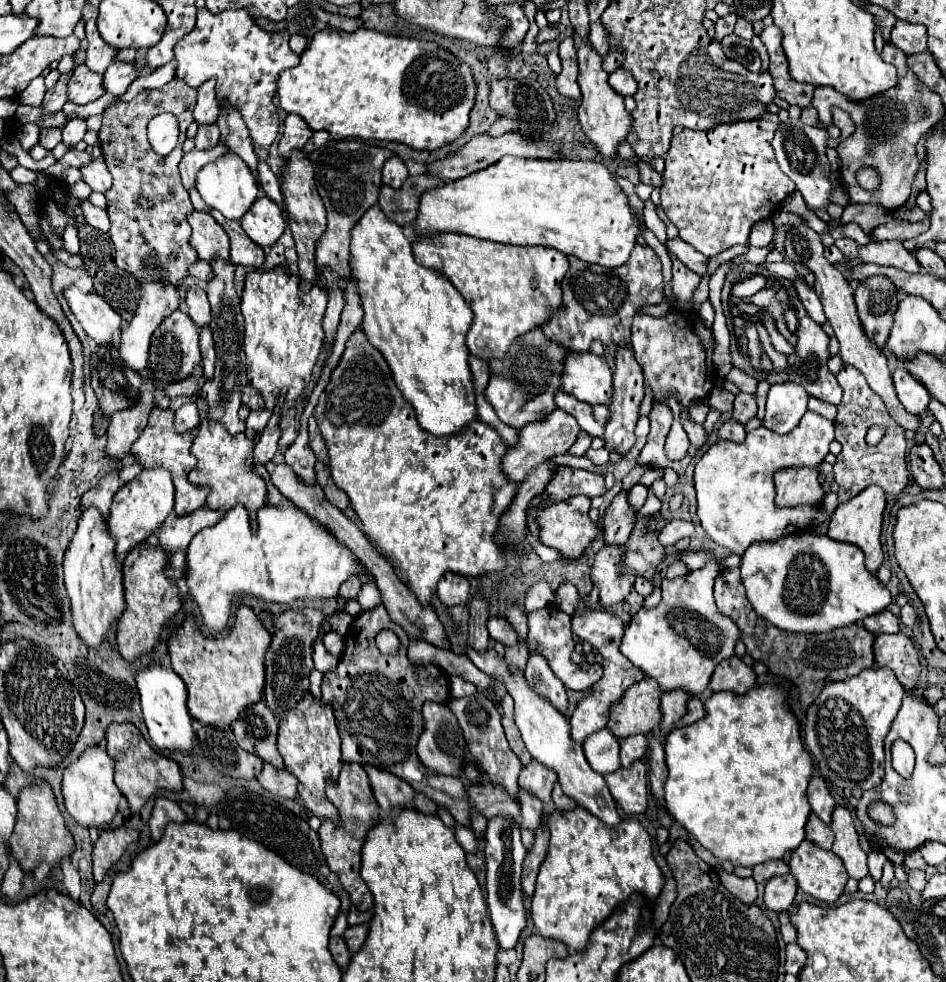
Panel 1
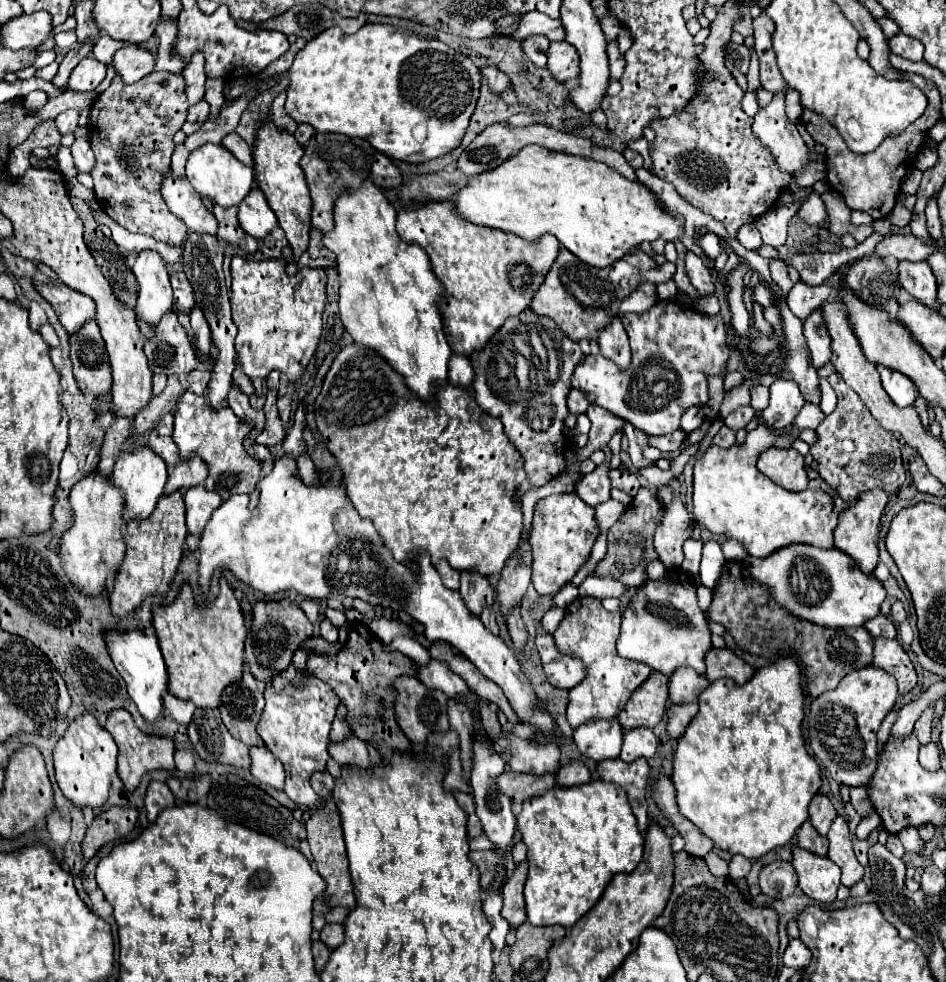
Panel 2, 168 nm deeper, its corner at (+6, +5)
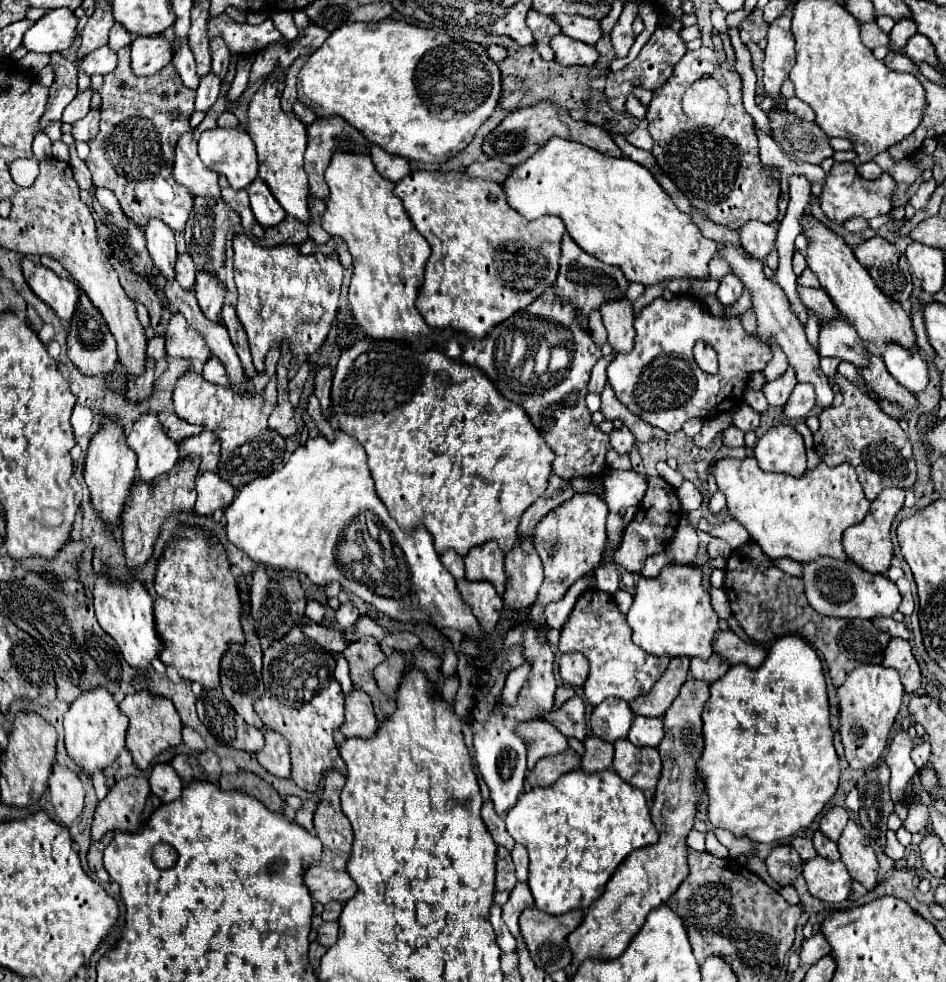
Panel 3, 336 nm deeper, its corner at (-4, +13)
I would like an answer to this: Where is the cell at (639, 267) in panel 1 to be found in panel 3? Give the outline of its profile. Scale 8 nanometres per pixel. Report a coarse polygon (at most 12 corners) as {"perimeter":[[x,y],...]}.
{"perimeter":[[564,234],[554,290],[578,320],[624,298],[626,278]]}

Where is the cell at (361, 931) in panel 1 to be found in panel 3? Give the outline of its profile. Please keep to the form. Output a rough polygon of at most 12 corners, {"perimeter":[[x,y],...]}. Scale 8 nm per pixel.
{"perimeter":[[322,922],[318,942],[330,948],[338,938],[338,922]]}

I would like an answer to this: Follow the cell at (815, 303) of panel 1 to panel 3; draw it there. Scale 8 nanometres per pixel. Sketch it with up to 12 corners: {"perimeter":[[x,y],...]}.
{"perimeter":[[844,318],[820,328],[820,358],[868,366],[868,344]]}

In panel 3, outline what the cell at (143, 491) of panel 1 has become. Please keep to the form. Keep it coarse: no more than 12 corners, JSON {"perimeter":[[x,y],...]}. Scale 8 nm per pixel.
{"perimeter":[[154,412],[130,434],[138,476],[152,482],[178,462],[178,442]]}

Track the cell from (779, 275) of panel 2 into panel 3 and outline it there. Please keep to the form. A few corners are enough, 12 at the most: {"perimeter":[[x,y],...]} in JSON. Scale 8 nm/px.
{"perimeter":[[798,288],[802,304],[816,312],[820,326],[838,318],[822,288]]}

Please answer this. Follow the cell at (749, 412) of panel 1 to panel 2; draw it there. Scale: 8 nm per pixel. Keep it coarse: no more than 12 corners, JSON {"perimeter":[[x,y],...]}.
{"perimeter":[[750,404],[736,408],[724,424],[740,430],[752,420],[756,410]]}

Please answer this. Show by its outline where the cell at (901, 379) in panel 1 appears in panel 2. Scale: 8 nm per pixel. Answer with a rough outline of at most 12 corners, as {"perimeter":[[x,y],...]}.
{"perimeter":[[878,366],[882,386],[896,406],[914,404],[918,392],[908,376]]}

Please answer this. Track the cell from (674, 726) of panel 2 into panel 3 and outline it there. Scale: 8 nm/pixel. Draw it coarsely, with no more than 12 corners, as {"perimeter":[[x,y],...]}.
{"perimeter":[[708,682],[664,714],[660,838],[618,866],[570,934],[574,966],[620,956],[688,876]]}

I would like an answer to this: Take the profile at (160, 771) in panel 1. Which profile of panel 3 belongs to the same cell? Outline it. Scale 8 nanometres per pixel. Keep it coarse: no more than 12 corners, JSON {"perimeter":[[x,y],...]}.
{"perimeter":[[148,690],[128,694],[126,748],[146,770],[182,742],[172,700]]}

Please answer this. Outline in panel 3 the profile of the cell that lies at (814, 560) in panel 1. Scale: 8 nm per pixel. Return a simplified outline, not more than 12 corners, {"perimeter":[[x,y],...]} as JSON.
{"perimeter":[[852,560],[804,568],[824,616],[890,618],[902,598],[888,576]]}

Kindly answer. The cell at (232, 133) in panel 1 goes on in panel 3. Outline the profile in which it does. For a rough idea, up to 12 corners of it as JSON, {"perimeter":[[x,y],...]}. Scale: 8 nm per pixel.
{"perimeter":[[210,40],[211,70],[224,78],[230,62],[226,42]]}

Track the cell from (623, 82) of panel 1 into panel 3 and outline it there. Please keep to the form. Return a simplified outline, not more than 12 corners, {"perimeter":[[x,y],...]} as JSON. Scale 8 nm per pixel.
{"perimeter":[[626,2],[610,32],[616,58],[628,56],[634,44],[632,20],[638,4]]}

